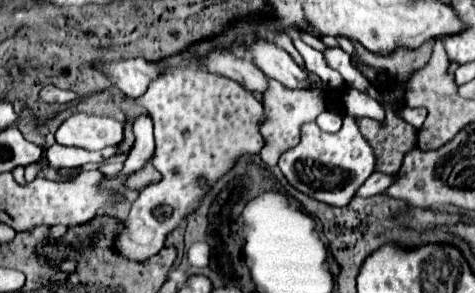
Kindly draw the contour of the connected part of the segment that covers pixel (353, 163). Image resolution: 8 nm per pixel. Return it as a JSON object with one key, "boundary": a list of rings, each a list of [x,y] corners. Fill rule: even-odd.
{"boundary":[[[346,89],[344,95],[342,101],[346,116],[344,116],[342,128],[336,134],[326,134],[312,122],[304,124],[300,146],[290,148],[278,160],[282,174],[288,178],[288,182],[294,188],[298,188],[300,192],[304,192],[320,202],[332,204],[332,206],[346,206],[352,200],[356,188],[360,188],[360,184],[374,172],[372,148],[366,144],[366,140],[358,132],[358,126],[354,124],[354,116],[370,116],[378,121],[385,119],[382,106],[374,98],[366,96],[364,92]],[[296,150],[300,150],[300,152],[296,152]]]}

